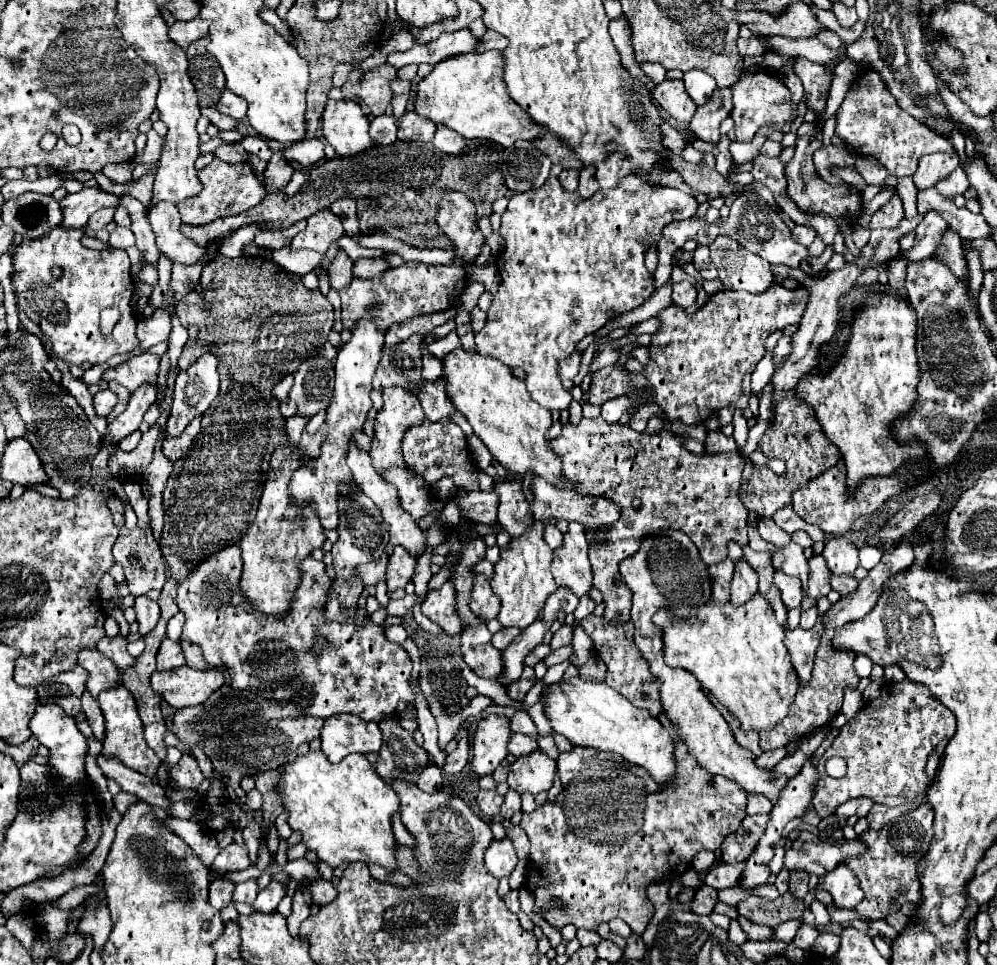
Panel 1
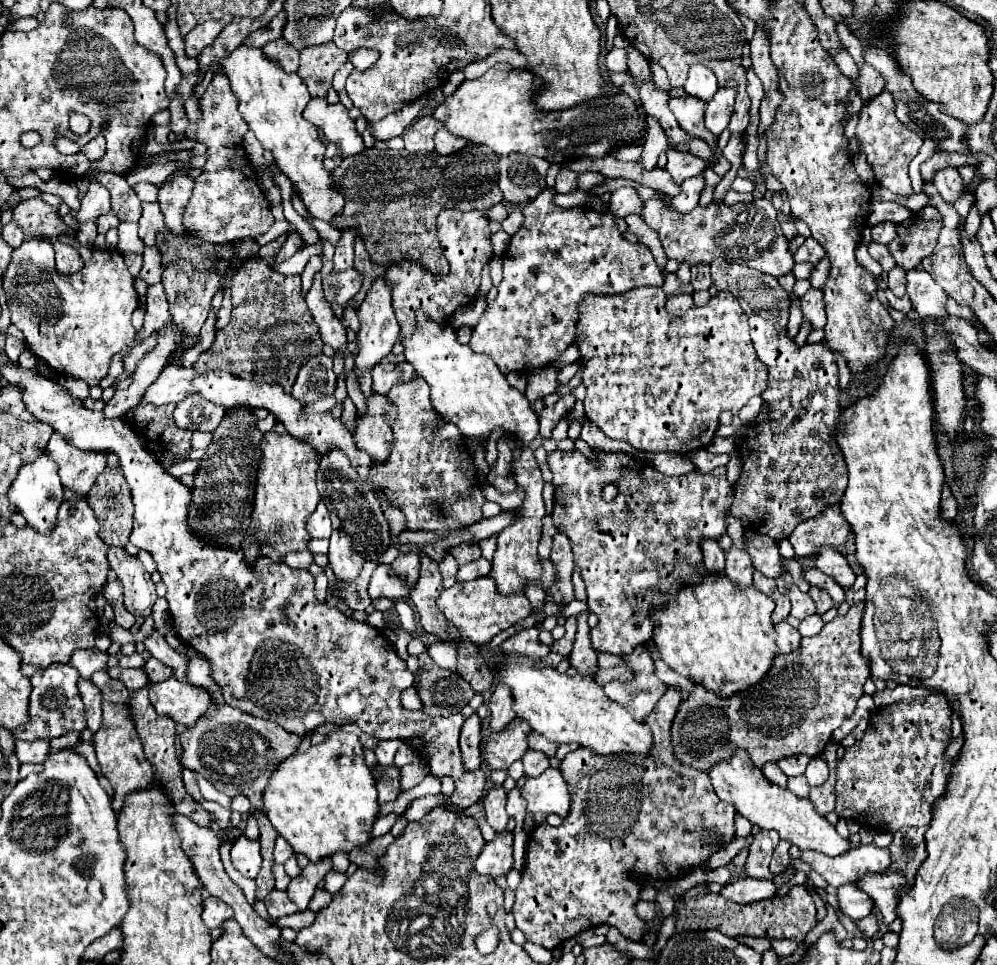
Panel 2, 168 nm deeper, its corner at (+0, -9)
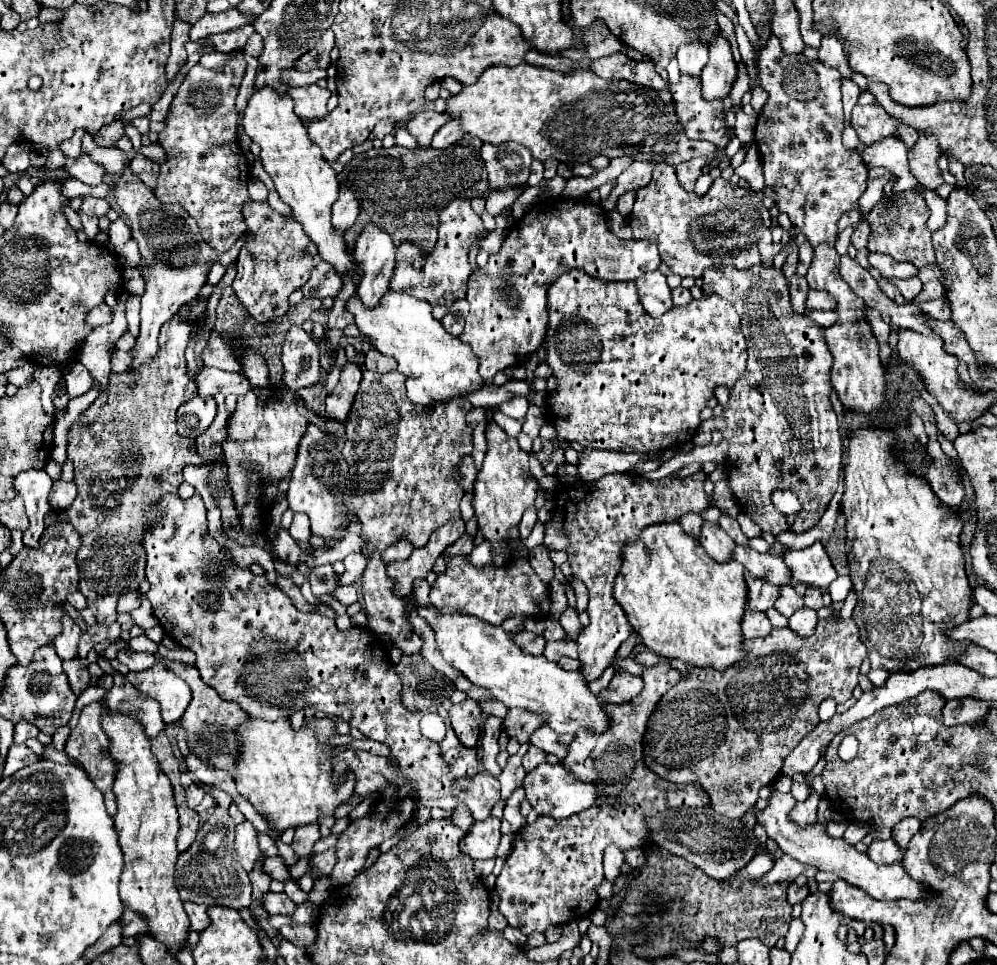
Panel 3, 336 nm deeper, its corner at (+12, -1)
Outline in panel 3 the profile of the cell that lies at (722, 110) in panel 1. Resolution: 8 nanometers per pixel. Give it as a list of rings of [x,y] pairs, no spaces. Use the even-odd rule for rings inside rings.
[[[719,31],[709,41],[709,61],[701,73],[705,99],[709,99],[709,101],[725,99],[735,77],[737,77],[737,65],[733,61],[731,43]]]

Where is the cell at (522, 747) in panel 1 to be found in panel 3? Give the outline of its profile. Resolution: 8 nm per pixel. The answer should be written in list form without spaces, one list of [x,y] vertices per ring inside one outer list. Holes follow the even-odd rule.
[[[531,745],[531,749],[525,753],[525,759],[523,759],[525,771],[533,771],[537,765],[545,763],[545,755],[547,755],[545,751],[541,751],[541,749],[537,749],[537,747]]]

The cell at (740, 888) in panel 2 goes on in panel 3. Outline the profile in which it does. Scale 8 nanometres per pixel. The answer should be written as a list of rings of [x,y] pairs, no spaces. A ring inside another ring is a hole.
[[[781,855],[779,859],[775,859],[773,869],[771,869],[767,875],[763,875],[763,877],[759,879],[759,883],[769,883],[769,885],[773,885],[773,883],[777,883],[777,881],[795,879],[797,875],[813,877],[815,873],[817,873],[815,867],[803,865],[803,863],[799,863],[797,859],[793,859],[793,857],[789,857],[789,855]]]

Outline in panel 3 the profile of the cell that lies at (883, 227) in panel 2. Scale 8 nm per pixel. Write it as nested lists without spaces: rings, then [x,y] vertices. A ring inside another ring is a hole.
[[[867,221],[859,223],[859,225],[857,225],[857,229],[855,229],[855,231],[853,231],[853,235],[851,235],[851,245],[853,245],[855,249],[863,249],[863,247],[867,247],[869,231],[871,231],[871,227],[869,227],[869,223],[867,223]]]

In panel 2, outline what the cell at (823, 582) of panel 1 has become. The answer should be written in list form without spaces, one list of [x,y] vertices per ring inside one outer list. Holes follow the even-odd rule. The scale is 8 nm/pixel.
[[[811,587],[811,589],[809,589],[809,597],[815,601],[815,605],[817,605],[817,613],[819,613],[819,615],[833,607],[833,601],[829,599],[829,595],[827,595],[825,591],[821,591],[819,587]]]

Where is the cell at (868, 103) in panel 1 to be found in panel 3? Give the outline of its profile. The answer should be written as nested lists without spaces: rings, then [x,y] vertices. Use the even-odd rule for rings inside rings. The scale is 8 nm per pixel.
[[[857,105],[851,115],[851,125],[865,145],[881,141],[885,137],[897,137],[899,123],[901,121],[891,117],[881,105]]]

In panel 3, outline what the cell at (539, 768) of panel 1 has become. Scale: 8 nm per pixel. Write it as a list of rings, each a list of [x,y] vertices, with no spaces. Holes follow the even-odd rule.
[[[541,763],[541,767],[537,767],[535,771],[525,775],[523,789],[527,793],[527,801],[533,805],[533,809],[539,815],[549,815],[549,817],[557,817],[557,819],[571,817],[571,815],[575,815],[575,813],[579,813],[583,809],[599,807],[603,803],[603,795],[599,795],[595,783],[585,783],[585,781],[577,779],[561,763],[557,763],[557,765]]]

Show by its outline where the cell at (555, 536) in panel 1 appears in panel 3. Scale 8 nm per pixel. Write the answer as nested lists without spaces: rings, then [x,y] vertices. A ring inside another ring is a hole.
[[[531,505],[531,507],[529,507],[529,511],[525,511],[525,515],[523,515],[521,523],[519,523],[519,531],[521,531],[521,541],[525,541],[525,539],[529,537],[529,533],[531,533],[531,529],[533,529],[535,521],[537,521],[537,509],[535,509],[535,507]]]

